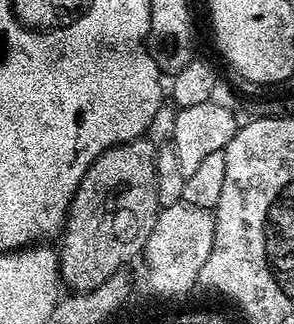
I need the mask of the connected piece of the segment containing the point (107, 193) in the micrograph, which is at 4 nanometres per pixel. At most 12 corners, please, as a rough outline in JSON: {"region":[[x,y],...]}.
{"region":[[157,147],[95,158],[71,198],[60,280],[92,291],[142,252],[161,210]]}

